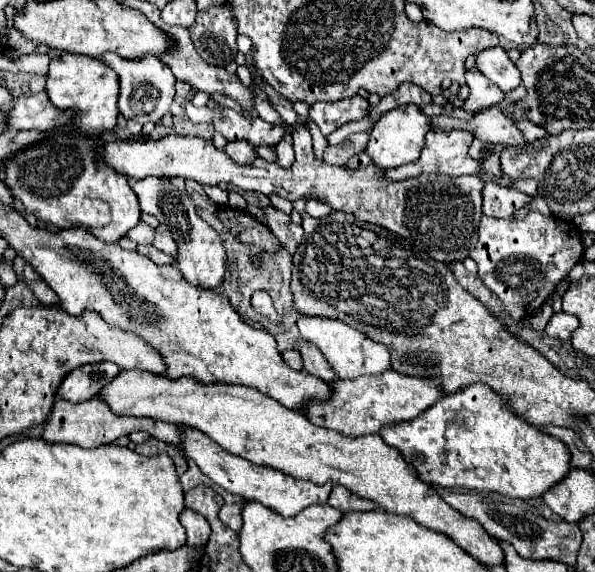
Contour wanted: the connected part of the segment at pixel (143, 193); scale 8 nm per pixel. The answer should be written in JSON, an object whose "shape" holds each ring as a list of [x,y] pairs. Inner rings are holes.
{"shape":[[[146,177],[132,183],[134,193],[138,195],[142,213],[154,215],[160,223],[170,227],[174,241],[178,243],[178,269],[196,287],[216,289],[224,281],[226,273],[226,251],[220,235],[196,213],[196,207],[186,191],[180,191],[172,185],[168,177]]]}

